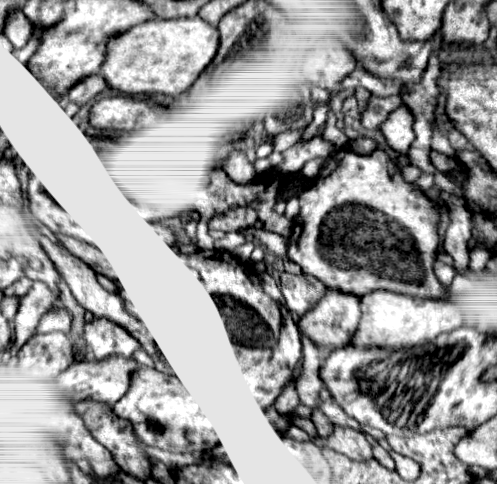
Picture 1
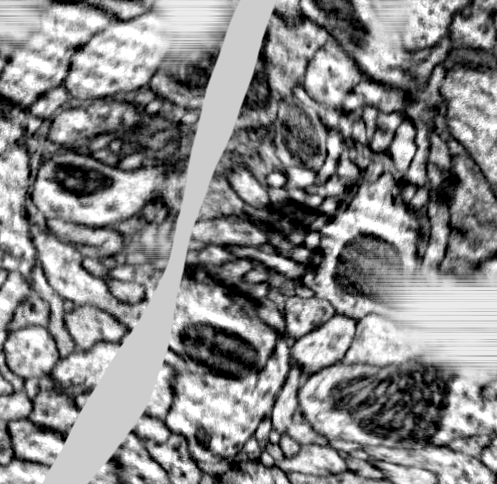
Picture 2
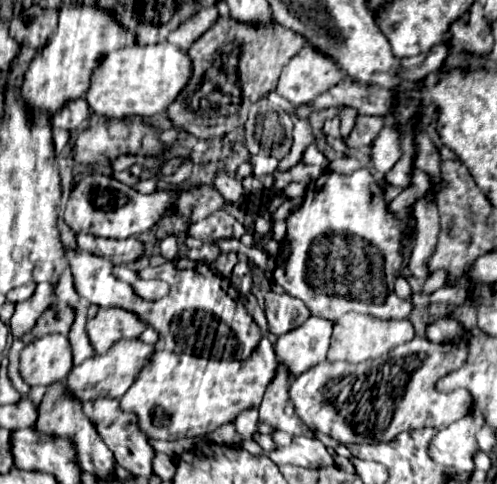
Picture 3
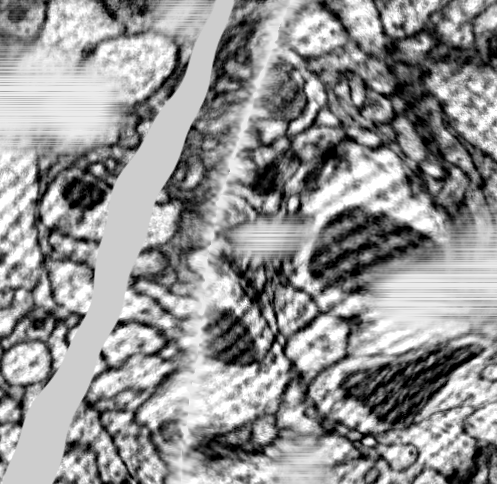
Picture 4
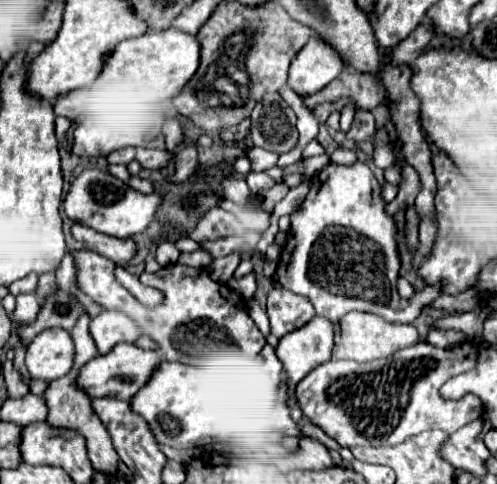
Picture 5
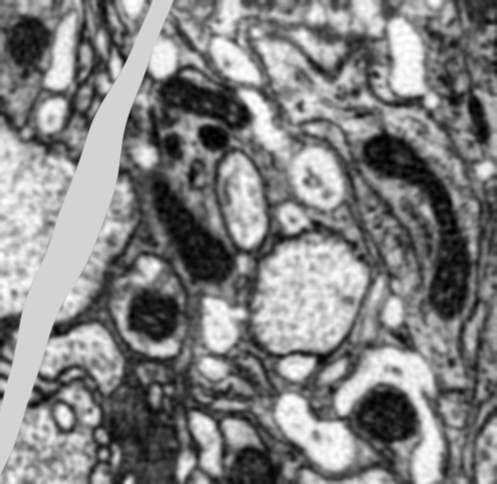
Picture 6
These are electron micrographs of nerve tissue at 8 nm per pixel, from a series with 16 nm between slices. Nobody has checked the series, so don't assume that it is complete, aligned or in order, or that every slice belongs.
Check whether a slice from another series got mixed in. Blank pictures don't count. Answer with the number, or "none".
6

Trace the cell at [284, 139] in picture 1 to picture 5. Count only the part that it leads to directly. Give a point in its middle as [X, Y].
[261, 161]

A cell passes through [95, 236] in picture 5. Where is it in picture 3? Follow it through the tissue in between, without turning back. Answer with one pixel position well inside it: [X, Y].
[122, 251]

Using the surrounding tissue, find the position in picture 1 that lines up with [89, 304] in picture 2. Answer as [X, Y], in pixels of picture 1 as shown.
[105, 317]

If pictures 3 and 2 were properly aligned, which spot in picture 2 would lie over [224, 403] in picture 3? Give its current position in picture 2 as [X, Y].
[247, 420]

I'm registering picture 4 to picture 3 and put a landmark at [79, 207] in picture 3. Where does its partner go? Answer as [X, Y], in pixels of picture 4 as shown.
[55, 202]

